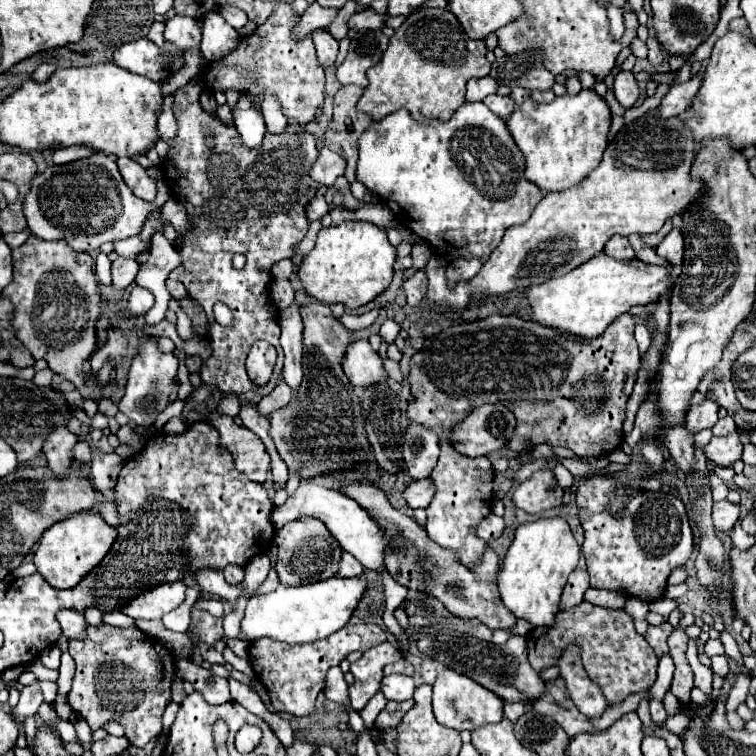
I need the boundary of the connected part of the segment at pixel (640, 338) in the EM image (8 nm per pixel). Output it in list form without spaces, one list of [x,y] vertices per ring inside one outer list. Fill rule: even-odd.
[[[637,325],[635,327],[635,339],[637,339],[637,343],[639,343],[639,353],[641,353],[641,357],[649,351],[649,347],[651,347],[651,333],[649,333],[649,327],[647,325]]]

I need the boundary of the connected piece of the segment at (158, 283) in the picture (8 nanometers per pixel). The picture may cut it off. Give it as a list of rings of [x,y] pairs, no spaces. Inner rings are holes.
[[[157,232],[152,241],[150,255],[140,264],[135,283],[139,287],[149,289],[155,295],[155,307],[145,315],[147,325],[157,325],[165,319],[165,311],[169,307],[171,295],[166,289],[165,282],[171,271],[181,264],[182,258],[172,247],[164,234]]]

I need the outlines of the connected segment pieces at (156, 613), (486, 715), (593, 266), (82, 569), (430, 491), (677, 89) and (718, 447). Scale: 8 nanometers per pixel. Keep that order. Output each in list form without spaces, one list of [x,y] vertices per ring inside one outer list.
[[[161,583],[121,607],[121,613],[133,617],[133,619],[161,619],[161,615],[169,613],[169,609],[175,609],[185,599],[185,583]]]
[[[445,669],[437,675],[437,681],[433,685],[433,713],[435,719],[445,727],[451,727],[455,731],[471,731],[479,725],[499,723],[503,719],[503,701],[473,679],[453,669]]]
[[[599,253],[571,273],[531,287],[527,299],[533,309],[533,321],[569,331],[577,337],[595,339],[631,307],[657,303],[671,285],[667,267],[647,265],[643,261],[617,261]]]
[[[81,513],[65,519],[63,523],[55,523],[45,531],[41,537],[33,563],[37,571],[43,575],[47,583],[55,589],[71,589],[75,587],[89,571],[93,571],[101,559],[107,555],[111,549],[113,541],[117,539],[117,529],[107,525],[97,513]]]
[[[431,479],[413,481],[411,485],[407,485],[407,489],[403,493],[403,497],[411,509],[417,509],[417,507],[427,509],[429,503],[433,501],[433,495],[435,495],[435,485]]]
[[[697,73],[685,83],[671,85],[671,89],[667,91],[667,95],[663,97],[663,101],[659,105],[659,115],[667,119],[667,117],[675,117],[675,115],[685,113],[691,107],[693,99],[701,87],[701,79],[703,79],[701,73]]]
[[[737,433],[727,435],[727,437],[713,437],[705,447],[705,457],[713,461],[719,467],[731,467],[737,459],[741,459],[743,453],[743,443]]]

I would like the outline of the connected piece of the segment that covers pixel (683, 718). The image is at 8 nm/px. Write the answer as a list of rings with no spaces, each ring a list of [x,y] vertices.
[[[678,713],[667,719],[666,726],[672,733],[680,734],[687,727],[689,721],[691,721],[691,717],[688,717],[684,713]]]

